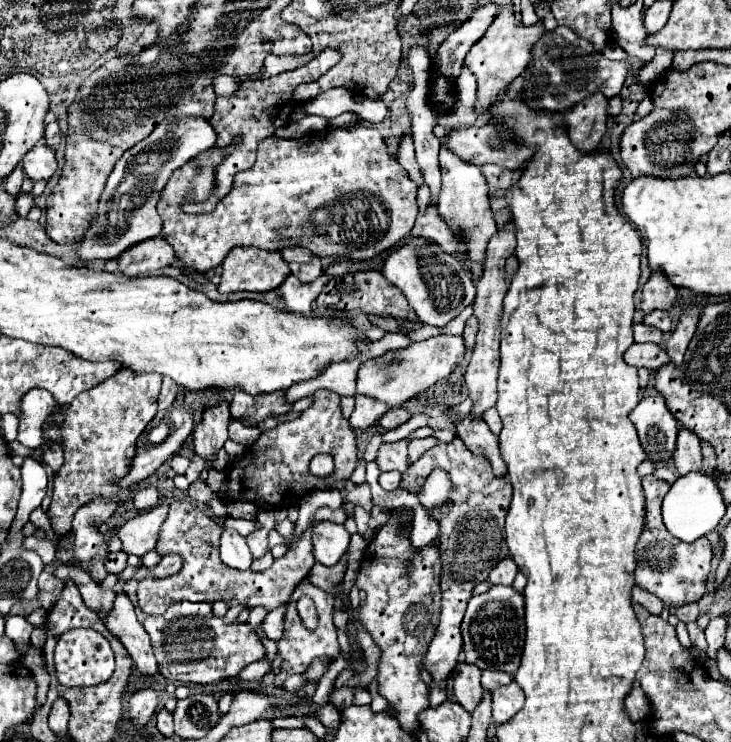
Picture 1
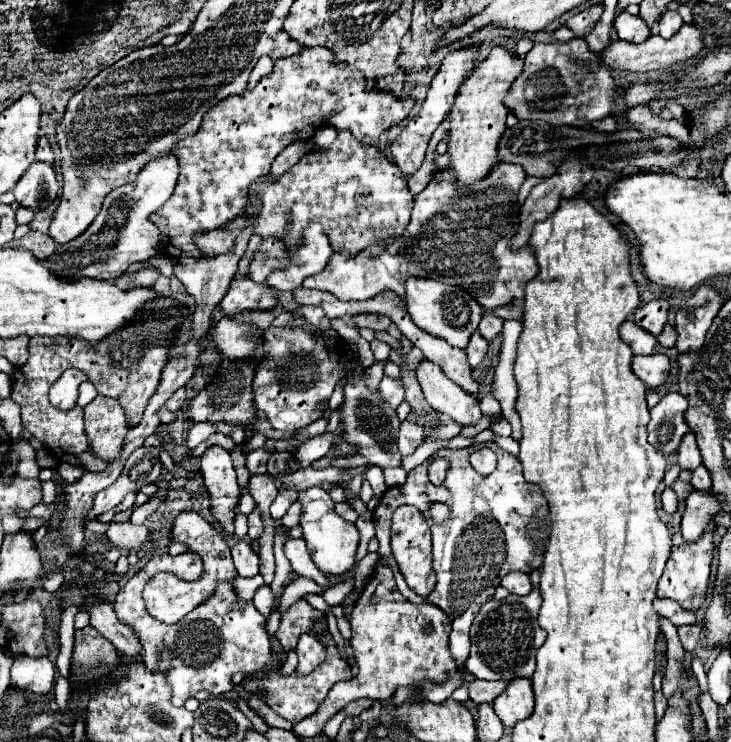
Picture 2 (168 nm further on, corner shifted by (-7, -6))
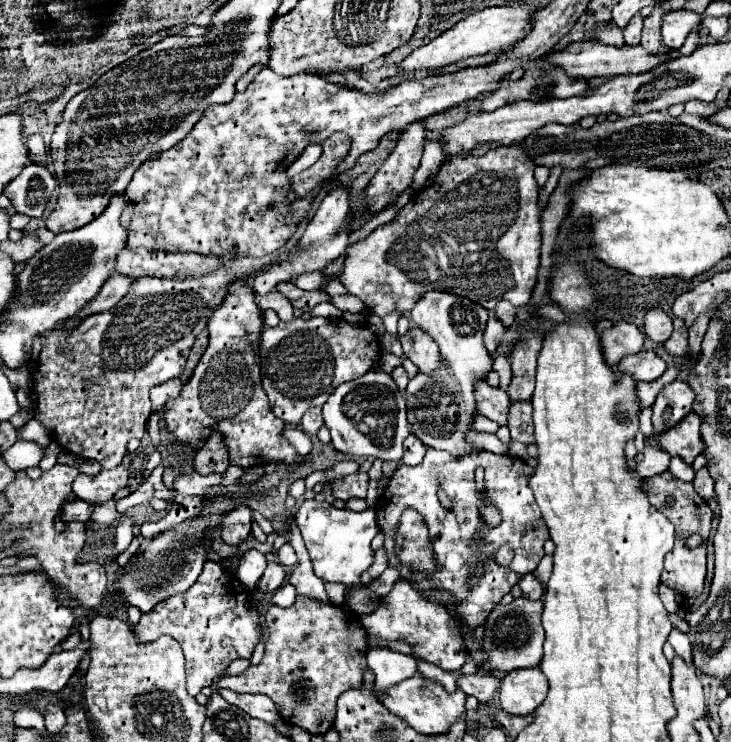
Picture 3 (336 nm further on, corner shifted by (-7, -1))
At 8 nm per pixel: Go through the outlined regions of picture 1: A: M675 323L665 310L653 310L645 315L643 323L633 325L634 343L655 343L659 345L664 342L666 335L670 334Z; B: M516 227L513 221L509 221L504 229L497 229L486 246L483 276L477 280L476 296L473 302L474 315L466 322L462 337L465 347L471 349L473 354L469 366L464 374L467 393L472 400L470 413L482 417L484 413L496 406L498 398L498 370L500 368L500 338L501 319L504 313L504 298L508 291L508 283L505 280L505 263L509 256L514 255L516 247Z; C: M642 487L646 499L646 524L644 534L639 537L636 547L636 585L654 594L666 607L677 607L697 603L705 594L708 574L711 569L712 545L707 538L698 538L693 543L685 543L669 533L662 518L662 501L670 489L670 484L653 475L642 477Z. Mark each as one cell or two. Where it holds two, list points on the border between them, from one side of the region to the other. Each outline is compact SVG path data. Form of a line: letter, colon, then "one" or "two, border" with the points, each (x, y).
A: two, border (643, 323), (652, 325), (665, 335)
B: two, border (474, 314), (478, 320), (478, 328), (473, 349)
C: one

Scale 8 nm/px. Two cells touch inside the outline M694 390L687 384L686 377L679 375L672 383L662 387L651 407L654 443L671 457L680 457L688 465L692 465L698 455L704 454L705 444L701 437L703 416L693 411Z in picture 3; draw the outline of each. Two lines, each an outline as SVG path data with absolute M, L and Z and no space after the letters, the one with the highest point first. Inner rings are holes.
M682 375L662 387L651 407L654 433L663 433L674 428L681 419L693 411L694 400L694 390L689 387L686 377Z
M691 411L674 428L654 435L654 443L671 457L680 457L692 465L698 455L704 454L705 444L701 437L703 416Z

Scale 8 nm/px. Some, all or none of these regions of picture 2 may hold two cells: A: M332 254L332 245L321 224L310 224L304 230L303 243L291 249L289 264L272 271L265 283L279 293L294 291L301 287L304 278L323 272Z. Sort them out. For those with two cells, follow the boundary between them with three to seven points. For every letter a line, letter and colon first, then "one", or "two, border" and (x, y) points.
A: one

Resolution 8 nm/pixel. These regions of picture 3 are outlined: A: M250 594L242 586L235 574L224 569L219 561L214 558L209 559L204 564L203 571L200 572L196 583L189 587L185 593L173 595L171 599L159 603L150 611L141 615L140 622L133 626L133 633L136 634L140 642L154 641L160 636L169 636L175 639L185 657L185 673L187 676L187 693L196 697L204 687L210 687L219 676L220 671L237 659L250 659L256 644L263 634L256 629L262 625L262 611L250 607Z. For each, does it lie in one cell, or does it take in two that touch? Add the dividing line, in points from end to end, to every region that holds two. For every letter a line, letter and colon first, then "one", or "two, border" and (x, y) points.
A: one

